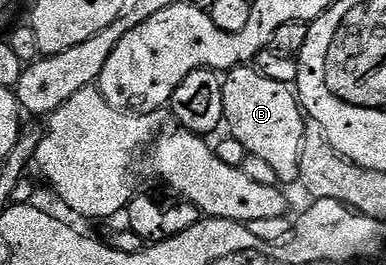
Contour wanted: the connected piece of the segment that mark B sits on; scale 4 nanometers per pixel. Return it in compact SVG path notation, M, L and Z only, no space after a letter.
M256 67L231 68L224 73L223 110L224 127L232 139L243 142L246 153L263 158L275 170L278 181L296 181L300 177L299 154L305 141L307 117L296 91L283 82L275 82L257 72Z

